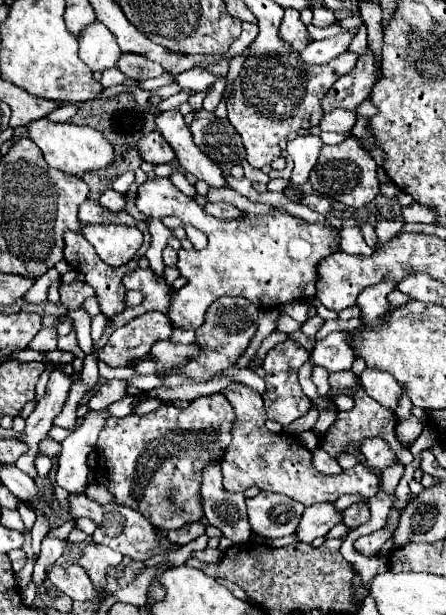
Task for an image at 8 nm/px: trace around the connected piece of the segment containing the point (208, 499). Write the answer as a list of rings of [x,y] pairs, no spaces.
[[[210,462],[202,474],[202,506],[208,522],[222,530],[234,544],[248,542],[252,528],[246,516],[242,492],[228,492],[222,486],[220,462]]]

